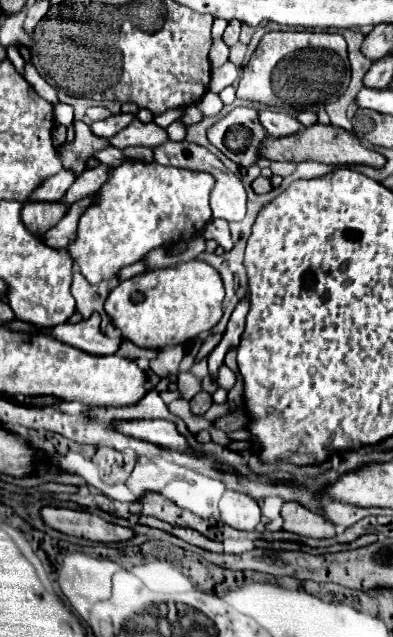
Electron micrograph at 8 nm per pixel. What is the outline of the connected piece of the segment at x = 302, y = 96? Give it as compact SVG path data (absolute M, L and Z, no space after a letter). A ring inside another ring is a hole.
M280 31L266 33L260 39L248 67L242 69L242 79L236 97L260 101L264 105L300 111L314 105L336 101L348 87L350 61L346 41L342 35L316 33L316 31ZM274 73L274 87L272 87Z

